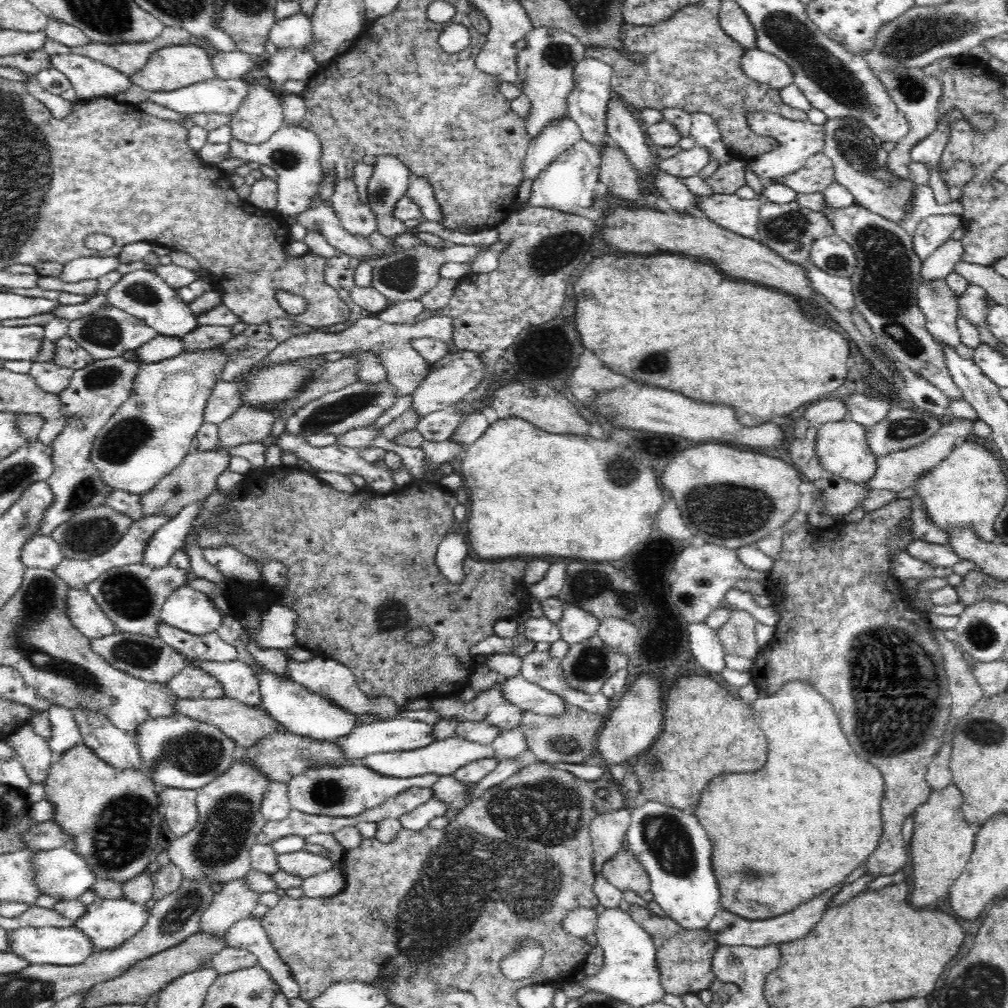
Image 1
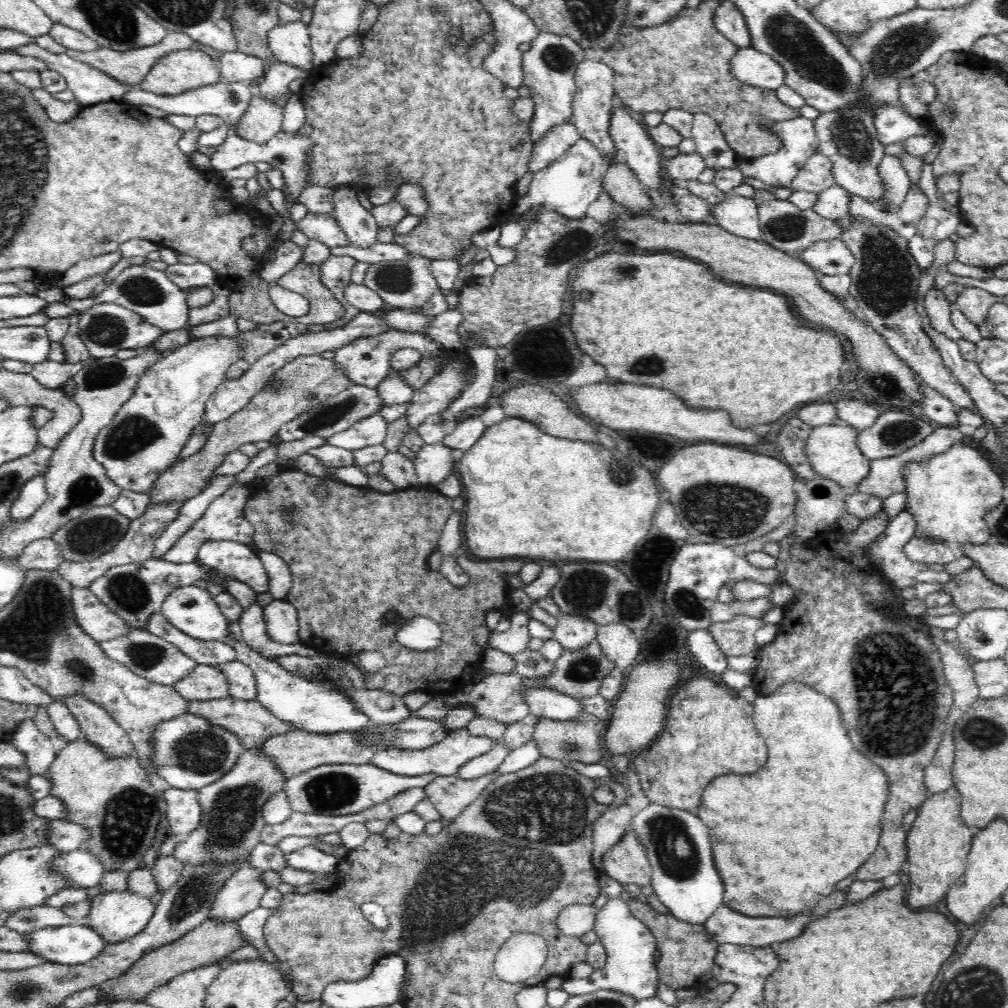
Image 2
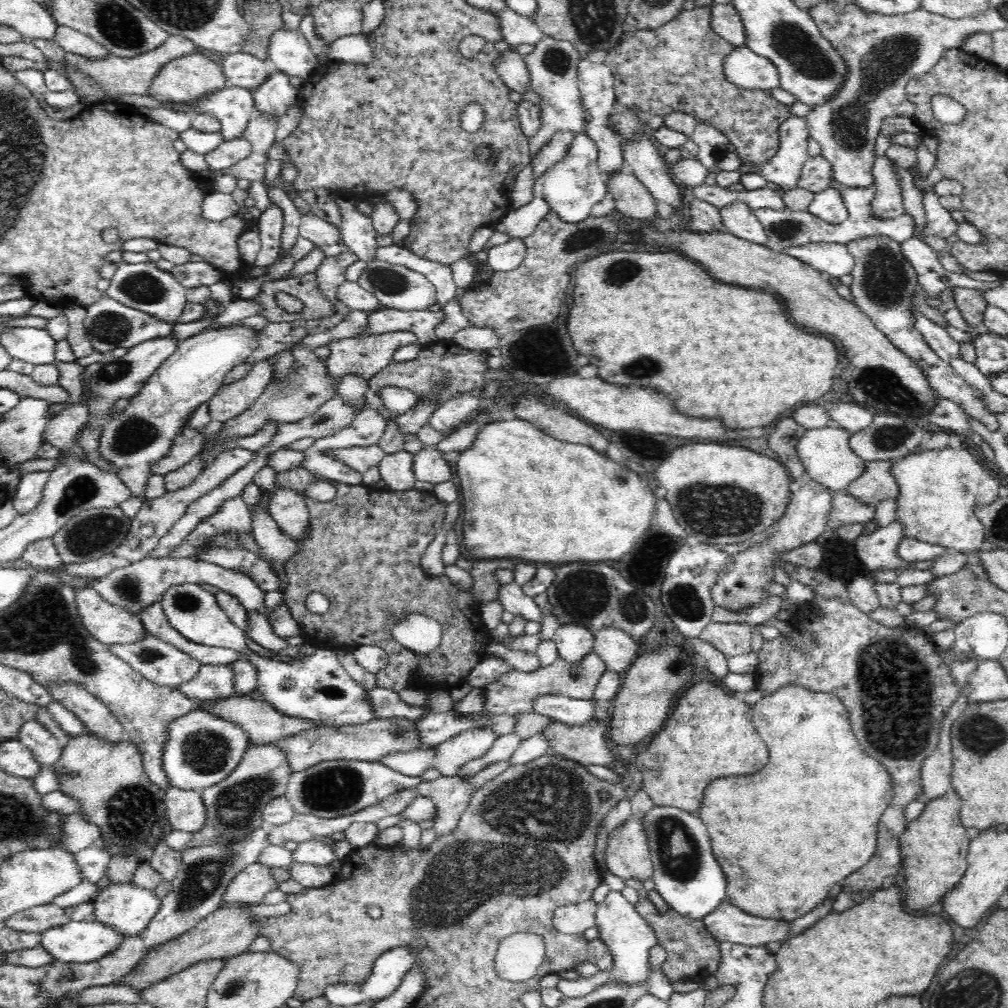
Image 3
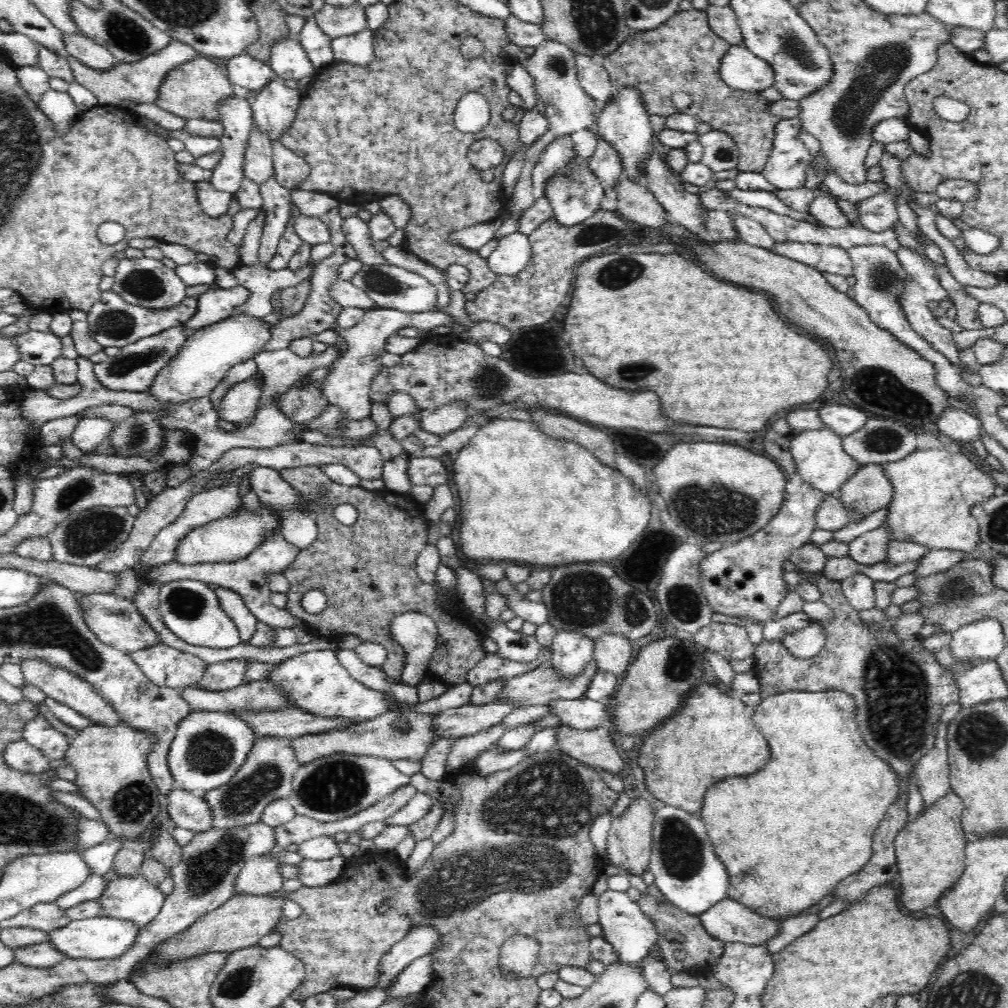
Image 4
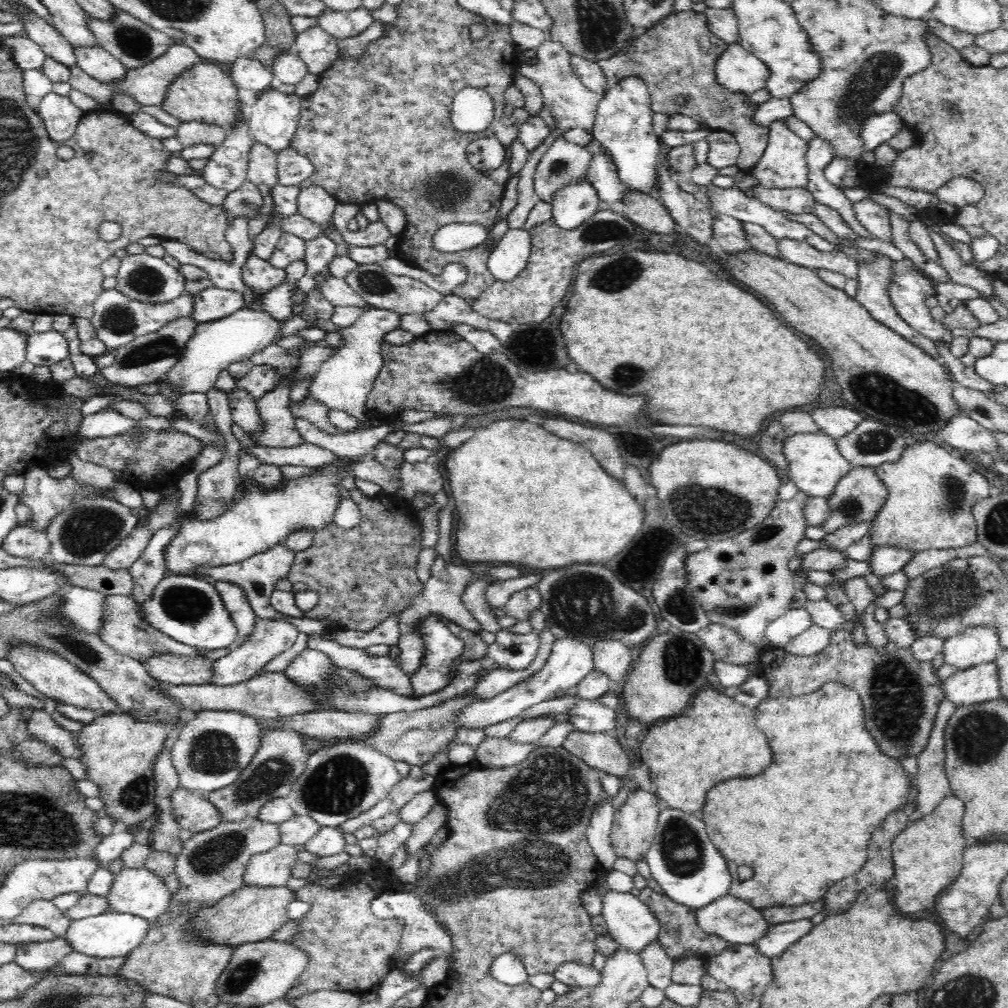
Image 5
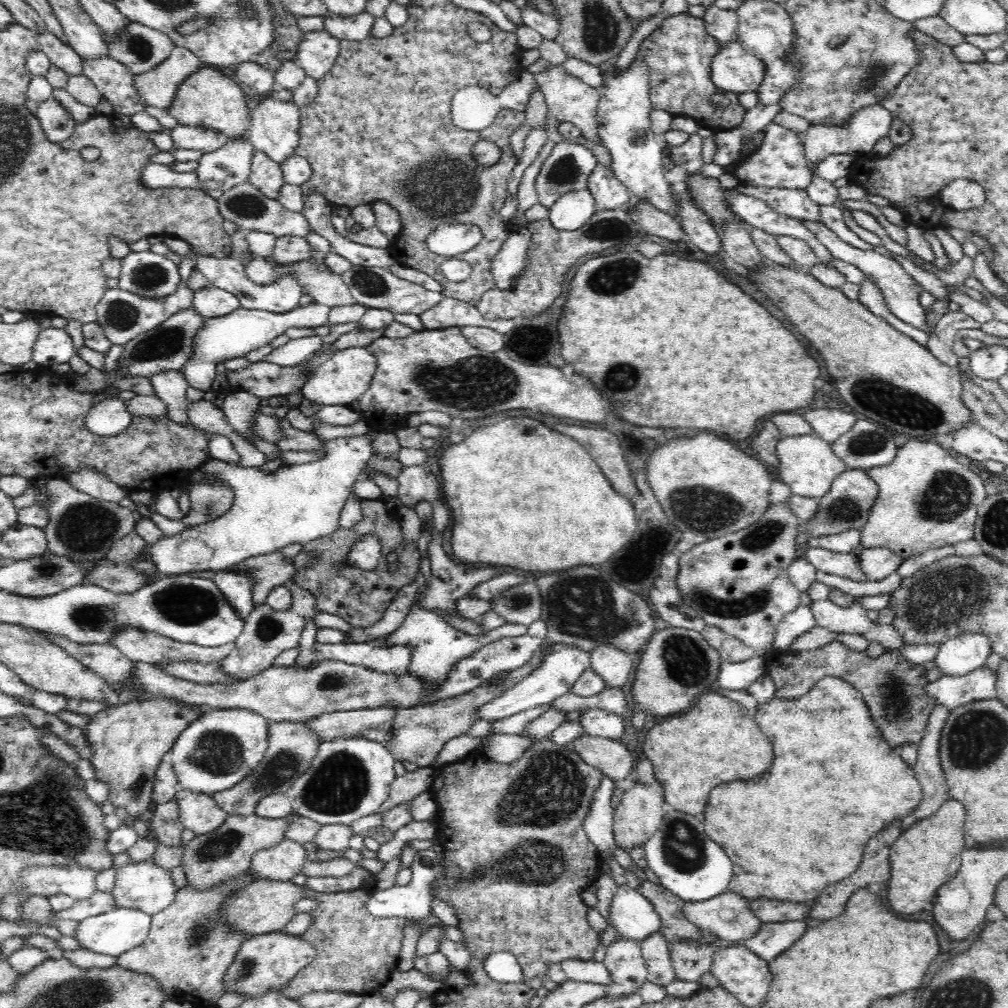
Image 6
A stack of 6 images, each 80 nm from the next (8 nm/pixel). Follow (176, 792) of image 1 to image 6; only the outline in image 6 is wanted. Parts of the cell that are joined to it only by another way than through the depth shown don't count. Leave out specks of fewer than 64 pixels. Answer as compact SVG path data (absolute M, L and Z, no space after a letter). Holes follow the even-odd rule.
M180 790L174 799L178 801L182 825L196 836L215 832L229 817L209 794Z

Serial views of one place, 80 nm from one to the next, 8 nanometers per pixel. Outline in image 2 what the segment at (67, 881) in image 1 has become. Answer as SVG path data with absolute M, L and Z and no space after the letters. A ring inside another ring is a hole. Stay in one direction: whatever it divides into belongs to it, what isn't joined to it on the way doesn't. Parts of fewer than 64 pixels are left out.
M80 848L73 852L61 853L52 860L53 872L63 874L69 880L70 888L92 888L97 886L105 874L100 859Z

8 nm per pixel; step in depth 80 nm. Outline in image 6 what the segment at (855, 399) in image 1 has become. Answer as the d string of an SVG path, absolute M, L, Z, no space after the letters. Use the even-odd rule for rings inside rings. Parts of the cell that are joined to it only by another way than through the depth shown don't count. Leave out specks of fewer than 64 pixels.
M820 408L806 412L803 419L812 427L812 434L833 443L854 426L858 417L841 409Z

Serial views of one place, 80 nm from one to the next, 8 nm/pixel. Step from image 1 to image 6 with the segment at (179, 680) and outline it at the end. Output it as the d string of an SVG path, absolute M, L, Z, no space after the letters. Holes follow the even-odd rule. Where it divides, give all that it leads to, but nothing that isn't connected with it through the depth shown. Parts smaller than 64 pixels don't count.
M293 580L291 583L292 606L288 610L274 610L267 603L251 606L251 614L245 621L243 631L234 642L235 649L219 662L220 667L234 679L246 680L274 665L274 659L284 650L298 646L306 620L314 620L316 614L321 613L314 593L296 585Z

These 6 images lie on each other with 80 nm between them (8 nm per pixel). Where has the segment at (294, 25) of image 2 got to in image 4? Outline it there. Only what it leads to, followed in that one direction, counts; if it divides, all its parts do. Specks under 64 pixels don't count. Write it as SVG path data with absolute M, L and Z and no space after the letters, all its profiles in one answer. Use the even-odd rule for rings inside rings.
M280 40L270 50L271 67L283 80L297 80L316 74L313 62L308 58L299 40Z

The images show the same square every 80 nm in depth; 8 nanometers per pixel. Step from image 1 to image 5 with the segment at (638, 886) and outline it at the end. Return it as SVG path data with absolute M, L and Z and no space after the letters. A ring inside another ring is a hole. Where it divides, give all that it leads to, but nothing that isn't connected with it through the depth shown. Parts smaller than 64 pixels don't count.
M632 790L624 806L615 810L611 840L618 857L626 857L634 863L645 859L657 832L658 799L656 793Z

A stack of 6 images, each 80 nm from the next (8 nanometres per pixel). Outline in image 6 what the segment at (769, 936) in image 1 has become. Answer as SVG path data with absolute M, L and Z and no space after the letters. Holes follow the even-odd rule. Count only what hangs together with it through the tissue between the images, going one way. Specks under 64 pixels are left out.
M729 891L705 901L683 901L683 913L686 918L690 919L690 922L699 926L704 932L708 931L722 940L738 945L740 942L754 938L754 934L757 933L758 927L762 924L761 920L750 910L748 899Z

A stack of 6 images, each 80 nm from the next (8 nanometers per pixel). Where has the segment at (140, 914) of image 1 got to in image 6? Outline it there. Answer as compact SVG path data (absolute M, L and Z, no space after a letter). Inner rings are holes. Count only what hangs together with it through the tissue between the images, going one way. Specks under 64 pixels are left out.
M150 859L147 861L131 862L123 868L117 868L115 878L115 888L112 897L116 901L116 906L124 908L134 908L144 911L150 915L158 914L170 903L174 902L177 889L171 872L154 864Z

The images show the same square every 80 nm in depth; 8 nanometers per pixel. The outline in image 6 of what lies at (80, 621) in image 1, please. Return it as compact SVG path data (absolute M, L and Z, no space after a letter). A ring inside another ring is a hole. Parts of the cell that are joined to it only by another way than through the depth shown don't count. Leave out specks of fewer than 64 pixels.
M135 628L118 630L118 632L114 634L114 638L110 638L109 644L116 646L118 650L122 651L122 654L125 654L132 661L156 663L159 665L168 664L168 662L219 663L222 658L226 658L226 656L235 649L234 642L217 647L207 647L198 644L178 642L168 637L162 637L155 632L142 632Z

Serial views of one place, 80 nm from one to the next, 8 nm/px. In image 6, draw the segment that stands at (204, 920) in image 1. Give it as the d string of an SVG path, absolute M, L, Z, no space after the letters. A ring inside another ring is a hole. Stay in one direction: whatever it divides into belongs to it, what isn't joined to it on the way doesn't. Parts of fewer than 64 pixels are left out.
M285 839L273 848L258 850L252 858L252 872L257 880L288 882L301 874L306 858L302 844Z

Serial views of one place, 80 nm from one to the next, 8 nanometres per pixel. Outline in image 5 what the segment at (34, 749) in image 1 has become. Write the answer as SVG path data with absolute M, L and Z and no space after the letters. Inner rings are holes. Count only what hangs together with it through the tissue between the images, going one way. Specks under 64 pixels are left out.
M34 709L28 720L28 732L32 739L48 743L54 749L58 749L64 758L79 758L82 756L80 745L76 741L77 735L74 732L62 728L54 721L52 715L42 709Z

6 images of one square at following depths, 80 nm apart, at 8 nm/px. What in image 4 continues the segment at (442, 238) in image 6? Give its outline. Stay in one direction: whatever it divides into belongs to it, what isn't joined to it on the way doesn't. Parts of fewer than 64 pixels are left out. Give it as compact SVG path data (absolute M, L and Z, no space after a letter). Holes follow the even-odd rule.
M507 198L505 208L500 216L493 218L490 222L475 224L474 226L464 227L460 230L453 230L448 234L447 241L452 245L460 245L470 250L478 251L484 244L494 238L497 230L504 224L506 216L510 212L510 202Z

